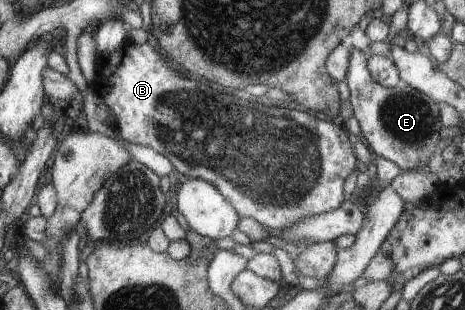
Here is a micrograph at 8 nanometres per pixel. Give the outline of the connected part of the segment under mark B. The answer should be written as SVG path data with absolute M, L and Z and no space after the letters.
M125 43L116 54L110 54L107 62L97 65L98 76L92 85L102 102L112 108L110 112L116 114L120 136L126 142L152 148L166 156L174 169L188 179L213 183L242 217L254 218L262 226L279 232L314 214L341 209L344 205L344 182L360 160L354 156L346 130L334 122L324 122L310 112L282 106L268 108L230 94L220 94L206 82L180 74L148 43Z

